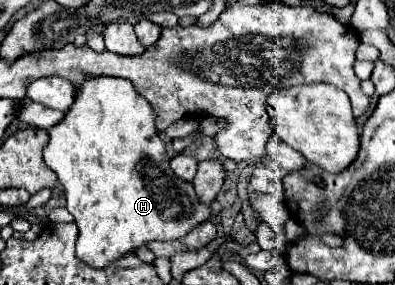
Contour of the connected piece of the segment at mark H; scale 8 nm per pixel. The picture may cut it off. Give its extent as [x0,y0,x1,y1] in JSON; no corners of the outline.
[43,77,211,267]

